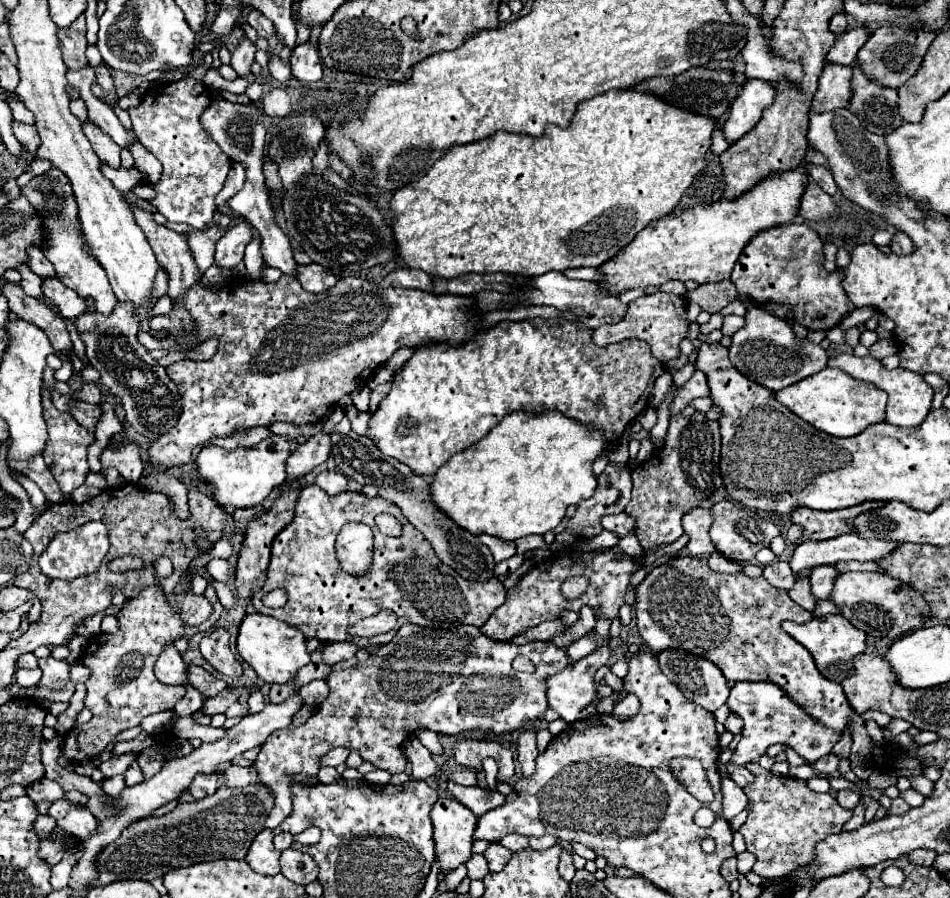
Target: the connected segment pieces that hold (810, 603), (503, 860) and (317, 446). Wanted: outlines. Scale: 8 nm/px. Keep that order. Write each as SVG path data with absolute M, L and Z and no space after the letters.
M797 579L795 587L789 591L789 595L791 595L793 601L797 601L803 609L815 611L815 607L817 607L817 597L811 593L811 583L809 583L807 579Z
M495 843L495 845L489 845L487 847L487 851L485 851L485 859L487 859L487 863L489 863L489 871L501 871L507 863L509 863L509 859L511 859L511 851L509 849L505 849L503 845L499 845L499 843Z
M317 433L313 437L309 437L287 459L287 479L297 479L301 475L307 475L317 465L325 463L329 459L329 453L331 453L331 435L329 433Z

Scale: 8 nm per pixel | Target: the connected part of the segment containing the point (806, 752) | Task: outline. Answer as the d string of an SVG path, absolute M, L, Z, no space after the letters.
M765 681L735 683L731 689L731 695L727 699L727 705L731 711L739 713L741 719L745 721L741 741L731 757L731 763L735 763L735 765L747 765L751 761L759 761L759 757L765 753L765 749L775 743L789 745L807 763L815 763L817 759L829 755L841 737L837 731L811 719L799 705L795 705L785 695L785 691L781 687L775 687L773 683L765 683Z

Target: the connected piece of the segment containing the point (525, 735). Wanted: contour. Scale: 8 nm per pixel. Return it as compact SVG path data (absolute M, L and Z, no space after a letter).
M531 727L527 731L521 731L517 737L517 761L521 765L523 777L531 777L535 771L535 759L539 755L535 733L535 727Z

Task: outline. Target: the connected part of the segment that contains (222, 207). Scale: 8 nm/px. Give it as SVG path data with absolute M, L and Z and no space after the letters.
M232 161L223 189L215 197L216 211L230 215L231 211L225 204L235 193L243 188L245 182L245 169L235 161Z

